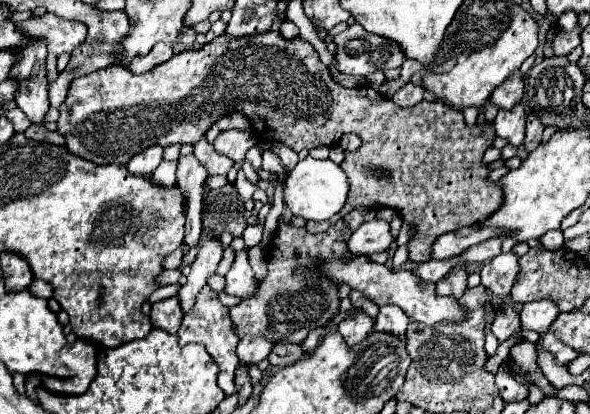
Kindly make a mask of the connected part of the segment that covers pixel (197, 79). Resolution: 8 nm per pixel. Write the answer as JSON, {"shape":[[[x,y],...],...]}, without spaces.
{"shape":[[[266,32],[238,40],[218,36],[200,50],[174,54],[162,66],[138,76],[116,64],[92,72],[90,76],[80,76],[72,80],[68,96],[58,108],[58,132],[66,138],[66,148],[84,160],[94,164],[128,164],[134,154],[152,144],[168,146],[174,142],[198,142],[198,138],[206,134],[206,130],[220,116],[232,110],[240,110],[252,122],[258,140],[282,142],[294,152],[312,150],[316,146],[334,146],[348,132],[360,136],[362,146],[356,152],[348,152],[342,162],[342,170],[350,182],[350,192],[346,204],[338,212],[338,220],[360,206],[390,206],[398,210],[402,220],[416,228],[414,238],[408,242],[410,262],[428,262],[430,246],[438,236],[478,224],[482,218],[488,218],[494,210],[498,210],[498,206],[502,206],[502,186],[488,180],[490,170],[488,164],[482,162],[484,152],[496,138],[492,122],[486,122],[484,126],[468,126],[460,110],[440,102],[422,100],[412,108],[400,108],[390,98],[374,90],[358,92],[342,88],[330,78],[328,68],[320,62],[318,52],[310,42],[302,40],[300,36],[284,40],[278,32]]]}

